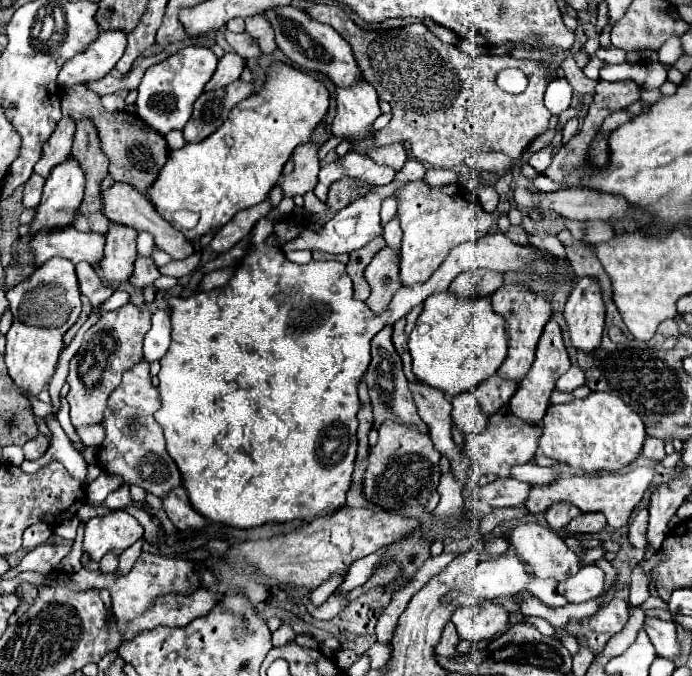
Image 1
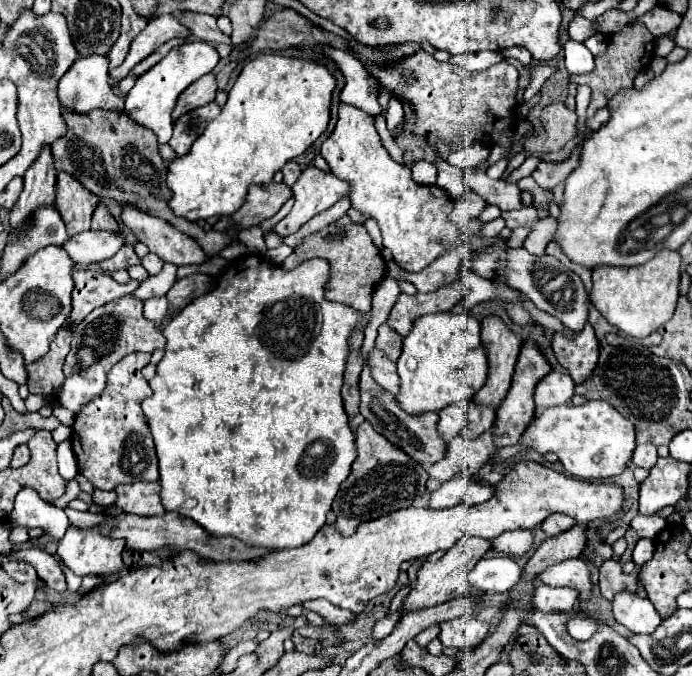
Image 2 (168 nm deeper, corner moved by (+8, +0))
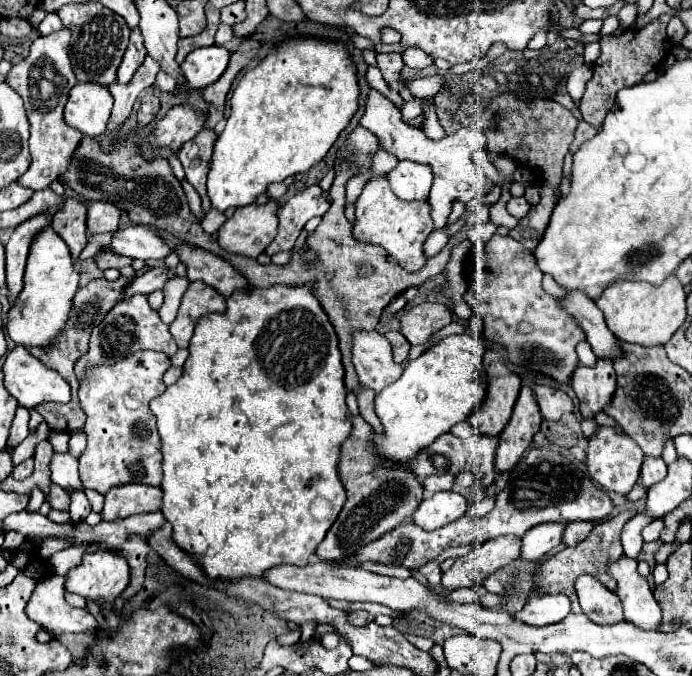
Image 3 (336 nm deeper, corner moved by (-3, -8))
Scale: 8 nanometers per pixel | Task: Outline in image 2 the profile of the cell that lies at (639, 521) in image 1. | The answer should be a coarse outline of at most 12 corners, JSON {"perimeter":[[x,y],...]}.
{"perimeter":[[636,515],[630,525],[640,537],[654,537],[666,527],[658,515]]}

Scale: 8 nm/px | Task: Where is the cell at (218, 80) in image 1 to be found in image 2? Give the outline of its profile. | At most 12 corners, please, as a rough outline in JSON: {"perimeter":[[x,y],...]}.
{"perimeter":[[212,73],[194,81],[180,93],[172,121],[210,103],[216,97]]}

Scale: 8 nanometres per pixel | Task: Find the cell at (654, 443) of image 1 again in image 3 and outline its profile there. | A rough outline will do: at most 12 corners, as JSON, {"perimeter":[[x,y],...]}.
{"perimeter":[[645,457],[641,483],[651,487],[667,475],[661,457]]}

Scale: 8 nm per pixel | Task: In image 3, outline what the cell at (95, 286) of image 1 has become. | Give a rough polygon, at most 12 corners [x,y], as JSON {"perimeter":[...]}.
{"perimeter":[[149,269],[125,287],[121,299],[149,293],[165,285],[165,269]]}

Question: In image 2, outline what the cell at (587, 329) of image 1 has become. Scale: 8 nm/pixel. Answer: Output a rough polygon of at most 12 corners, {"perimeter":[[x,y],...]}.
{"perimeter":[[590,323],[552,349],[576,385],[592,377],[598,341]]}

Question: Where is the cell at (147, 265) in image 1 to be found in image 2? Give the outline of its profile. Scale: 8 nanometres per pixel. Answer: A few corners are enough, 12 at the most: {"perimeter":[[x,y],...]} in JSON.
{"perimeter":[[124,245],[114,257],[100,261],[106,273],[138,265],[132,245]]}

